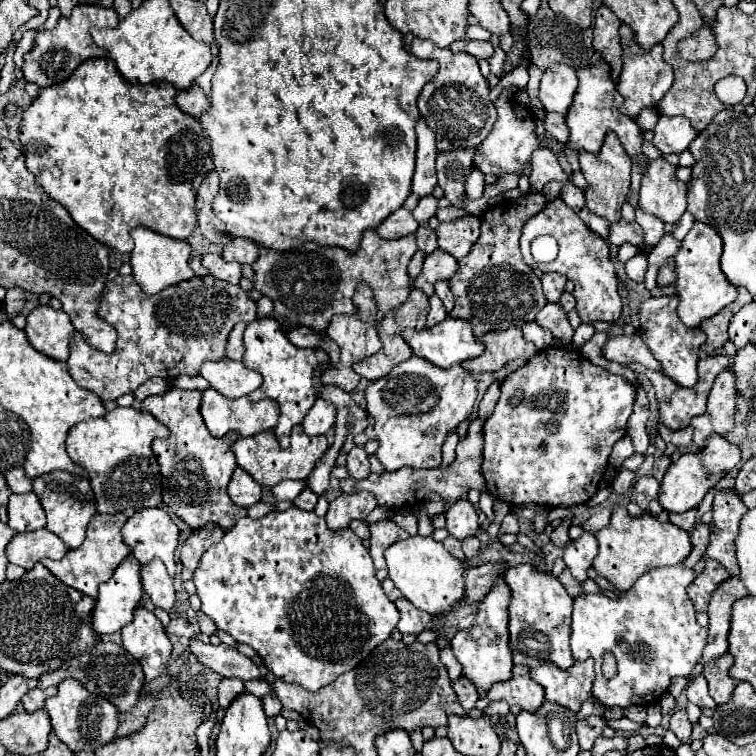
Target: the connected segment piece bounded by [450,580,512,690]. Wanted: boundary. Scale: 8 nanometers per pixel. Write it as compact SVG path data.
M498 580L488 596L480 602L474 624L466 630L458 630L456 636L450 640L450 648L456 660L462 664L462 672L468 680L472 680L478 688L488 690L494 682L508 680L512 670L512 654L508 648L506 636L506 608L510 602L510 590L506 588L504 580Z

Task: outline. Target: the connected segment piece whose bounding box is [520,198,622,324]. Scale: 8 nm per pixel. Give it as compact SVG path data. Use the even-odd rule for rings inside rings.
M560 198L548 200L544 210L534 214L532 218L526 220L522 228L522 238L520 238L520 250L524 256L524 262L532 268L540 268L542 272L558 272L564 274L568 280L574 282L574 292L572 296L576 298L576 312L582 322L594 324L594 322L618 322L620 312L622 312L622 302L618 296L618 280L614 272L614 262L610 260L608 244L600 236L596 236L578 216L572 208L568 208ZM538 236L552 236L558 242L558 256L556 260L548 264L540 264L532 258L530 254L530 244Z

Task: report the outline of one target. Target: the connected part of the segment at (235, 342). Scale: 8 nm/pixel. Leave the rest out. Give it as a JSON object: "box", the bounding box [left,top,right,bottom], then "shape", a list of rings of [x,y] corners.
{"box":[226,324,246,360],"shape":[[[236,324],[230,332],[230,340],[228,340],[228,346],[226,346],[226,356],[230,360],[242,360],[244,358],[244,342],[242,342],[242,334],[244,334],[244,328],[246,324]]]}

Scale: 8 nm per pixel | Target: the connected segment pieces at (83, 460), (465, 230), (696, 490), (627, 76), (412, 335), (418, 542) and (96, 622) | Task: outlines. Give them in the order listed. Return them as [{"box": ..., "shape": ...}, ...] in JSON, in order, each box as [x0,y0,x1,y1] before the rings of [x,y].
[{"box":[66,406,170,516],"shape":[[[120,406],[110,410],[102,418],[88,418],[70,430],[66,440],[66,450],[76,464],[84,466],[90,472],[90,486],[96,496],[98,512],[106,512],[106,514],[122,512],[126,516],[132,516],[134,512],[140,512],[144,508],[154,508],[162,502],[162,474],[158,460],[152,452],[152,440],[166,438],[168,434],[170,430],[164,424],[160,424],[152,414],[134,408],[120,408]]]},{"box":[438,216,480,258],"shape":[[[462,216],[452,222],[440,222],[438,226],[438,248],[452,254],[454,258],[462,258],[470,252],[474,240],[480,232],[478,216]]]},{"box":[658,434,740,512],"shape":[[[712,434],[706,440],[706,448],[692,452],[692,454],[682,454],[676,462],[672,462],[664,474],[664,480],[660,484],[660,494],[658,502],[666,512],[686,512],[690,508],[696,508],[704,494],[718,484],[736,464],[740,462],[740,448],[730,444],[724,436]]]},{"box":[618,24,672,118],"shape":[[[626,24],[620,26],[620,44],[624,48],[624,70],[618,78],[618,92],[624,96],[622,114],[636,118],[644,106],[656,106],[658,100],[668,92],[672,86],[672,68],[662,58],[662,44],[644,50],[632,36]]]},{"box":[402,318,484,368],"shape":[[[446,318],[440,324],[424,330],[402,330],[404,342],[412,348],[412,354],[436,364],[438,368],[450,368],[464,360],[478,358],[484,348],[470,332],[470,324],[454,318]]]},{"box":[384,536,464,614],"shape":[[[414,536],[408,540],[400,540],[386,548],[384,552],[388,564],[388,576],[396,584],[396,588],[408,598],[416,608],[436,614],[450,610],[464,596],[464,564],[454,558],[442,542],[436,542],[432,536]]]},{"box":[92,556,142,634],"shape":[[[128,556],[114,572],[114,576],[102,584],[92,612],[92,628],[98,634],[112,634],[132,622],[132,614],[142,600],[140,564],[134,556]]]}]

